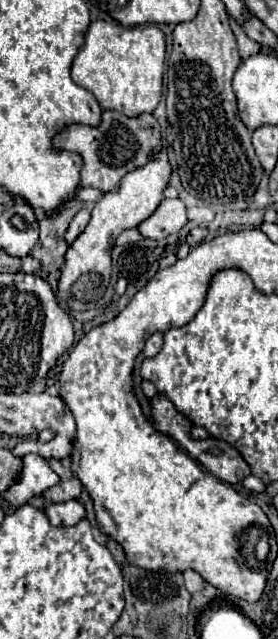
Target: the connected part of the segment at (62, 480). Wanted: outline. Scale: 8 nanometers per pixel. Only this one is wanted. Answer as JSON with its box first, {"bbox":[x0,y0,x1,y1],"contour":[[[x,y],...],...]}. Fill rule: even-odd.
{"bbox":[43,459,81,503],"contour":[[[47,459],[49,467],[59,475],[59,483],[49,487],[49,491],[43,491],[43,497],[47,501],[53,503],[61,503],[61,501],[69,501],[69,499],[77,499],[81,493],[81,483],[79,479],[71,473],[69,467],[65,467],[59,459]]]}

